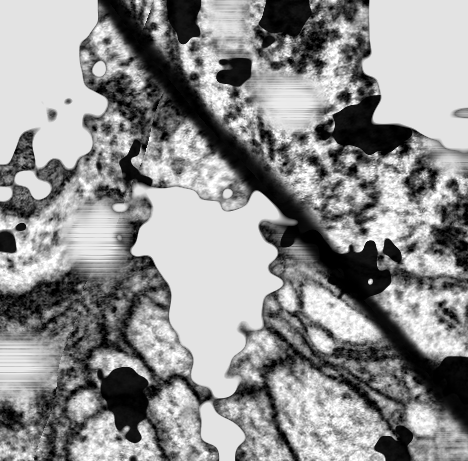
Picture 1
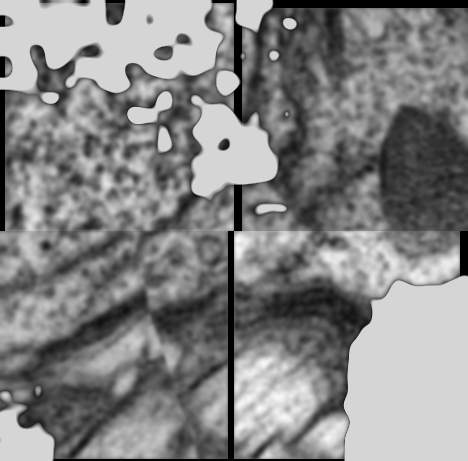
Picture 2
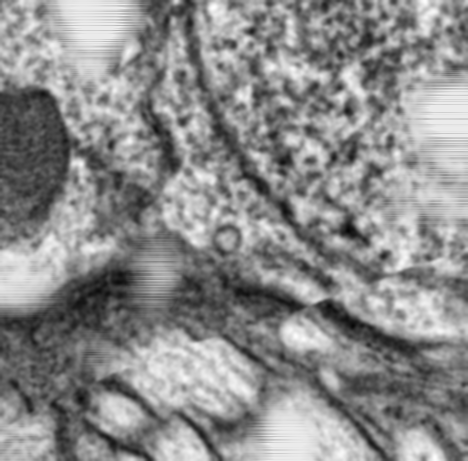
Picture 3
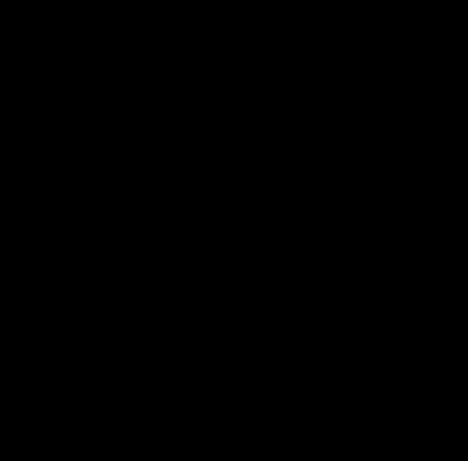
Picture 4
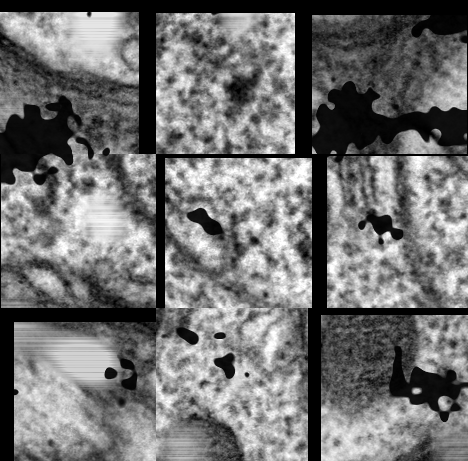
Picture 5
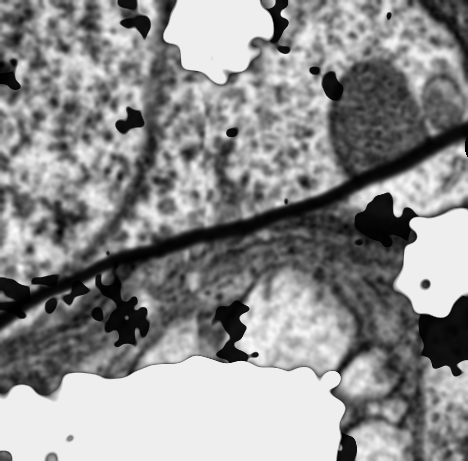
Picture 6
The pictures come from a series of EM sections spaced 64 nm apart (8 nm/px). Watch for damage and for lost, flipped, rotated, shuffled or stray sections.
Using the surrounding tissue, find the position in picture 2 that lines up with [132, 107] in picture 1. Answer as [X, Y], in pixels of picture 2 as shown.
[330, 170]

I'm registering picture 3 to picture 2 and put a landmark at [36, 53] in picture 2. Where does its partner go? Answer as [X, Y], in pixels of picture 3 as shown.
[400, 57]

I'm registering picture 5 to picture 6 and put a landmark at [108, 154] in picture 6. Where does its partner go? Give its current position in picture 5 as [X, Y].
[174, 178]

